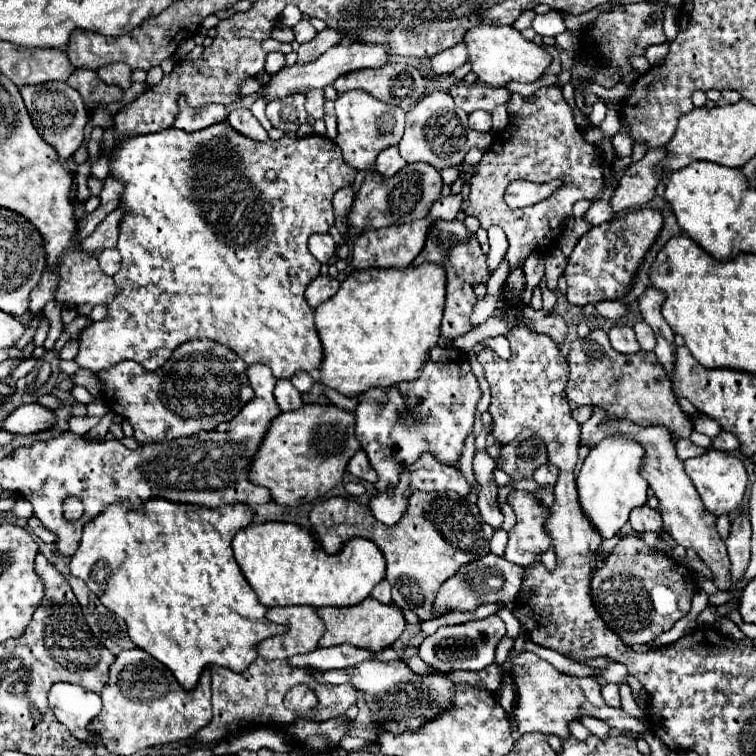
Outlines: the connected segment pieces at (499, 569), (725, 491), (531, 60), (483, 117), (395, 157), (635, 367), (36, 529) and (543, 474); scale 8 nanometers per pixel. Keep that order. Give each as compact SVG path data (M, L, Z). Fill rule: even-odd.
M485 555L479 561L473 561L471 565L465 565L459 569L459 573L443 583L443 589L439 589L439 597L435 601L435 609L451 609L451 611L475 611L483 603L505 603L507 607L513 607L521 589L523 581L523 567L505 561L499 555Z
M711 449L701 457L687 459L685 473L691 477L697 493L701 495L701 499L705 503L705 509L709 513L713 513L715 517L719 517L721 513L731 513L741 505L743 495L745 495L745 487L747 487L747 471L745 471L739 457Z
M479 25L467 33L465 45L469 51L469 63L479 75L479 81L491 87L505 87L509 81L535 83L551 65L551 55L543 47L523 39L515 27L507 25Z
M475 111L475 113L471 113L469 115L469 125L475 131L489 133L491 131L491 113L487 113L487 111Z
M389 147L383 153L379 153L375 169L383 175L383 177L393 177L397 171L401 171L405 167L405 159L399 155L397 147Z
M591 331L589 337L571 343L569 351L569 381L567 399L577 405L599 405L607 409L609 419L629 419L637 425L663 425L677 439L687 439L693 431L689 417L681 411L673 391L671 381L659 365L655 353L633 353L621 355L609 343L605 331ZM645 359L645 361L643 361Z
M31 517L31 519L29 519L29 527L31 527L31 531L33 531L41 541L45 541L45 543L55 543L55 533L51 533L49 529L45 529L45 527L39 523L37 517Z
M547 463L547 465L541 465L537 471L535 471L535 475L533 475L533 479L539 483L539 485L555 485L555 481L557 481L557 469L555 469L555 465L551 465L551 463Z

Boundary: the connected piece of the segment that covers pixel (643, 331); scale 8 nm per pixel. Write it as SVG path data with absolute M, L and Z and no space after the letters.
M645 321L635 323L633 329L635 329L635 335L637 335L637 341L639 341L641 349L643 349L643 351L653 351L653 349L655 349L655 343L657 343L653 329L651 329Z

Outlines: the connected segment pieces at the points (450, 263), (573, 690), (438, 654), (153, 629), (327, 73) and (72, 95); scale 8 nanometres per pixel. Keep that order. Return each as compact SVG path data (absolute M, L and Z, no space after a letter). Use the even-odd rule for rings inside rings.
M439 221L425 243L425 249L419 253L419 257L413 261L413 265L421 265L425 261L429 263L439 263L447 269L447 303L445 303L445 313L443 313L443 323L441 323L441 335L447 339L455 339L459 335L465 335L471 331L469 315L473 311L473 305L477 301L471 285L473 283L485 283L487 281L487 255L481 253L481 245L475 237L467 235L467 229L461 221Z
M509 651L509 655L511 655L511 663L513 663L511 677L517 687L517 701L515 701L515 709L513 709L513 717L517 719L517 729L511 733L515 741L521 739L525 733L533 733L533 731L567 739L571 735L569 723L577 721L581 717L587 717L587 715L597 717L597 719L609 723L609 727L615 727L619 731L625 731L625 729L635 731L635 733L649 731L647 721L627 717L621 709L613 709L613 707L605 705L605 701L601 697L601 687L595 677L577 679L577 677L563 675L551 663L539 659L531 651L523 651L517 657L513 651Z
M491 615L481 621L469 621L465 625L439 627L435 635L425 637L419 645L419 657L439 673L453 673L459 669L481 671L493 663L497 643L505 635L505 623L499 615Z
M149 501L147 505L143 505L143 509L139 509L139 513L131 513L129 509L121 509L119 505L111 505L111 509L107 509L107 513L101 513L95 521L89 521L83 529L83 537L81 537L81 545L77 549L77 553L71 557L71 575L83 579L87 583L87 587L101 599L101 603L111 609L113 613L117 613L119 617L125 619L127 623L127 629L129 629L129 637L131 641L147 651L151 657L155 657L157 661L161 661L173 675L175 679L179 681L179 685L185 689L185 691L191 691L203 669L211 667L211 665L221 665L221 667L227 667L231 671L245 671L255 659L257 659L257 645L271 637L271 635L281 635L285 633L285 627L283 625L277 625L277 623L271 623L271 621L265 621L265 613L267 613L267 607L259 603L255 591L251 589L251 585L247 583L247 579L243 577L235 557L233 557L233 549L231 549L231 539L233 535L251 525L253 521L253 511L247 509L247 505L227 505L227 509L195 509L195 505L171 505L169 501ZM99 571L107 571L107 579L105 579L105 585L95 581L95 573Z
M367 43L335 45L327 53L323 53L323 57L319 57L319 61L315 61L315 63L307 63L307 65L295 63L291 67L283 67L277 75L271 75L269 85L263 87L263 97L267 101L271 101L271 99L283 99L283 97L289 97L289 95L295 95L295 93L307 93L311 89L323 89L345 73L359 71L359 69L383 67L391 59L391 55L393 53L389 53L385 45L367 45Z
M51 81L51 83L39 83L39 85L23 85L19 87L23 101L27 105L27 111L33 119L35 129L41 133L41 137L45 141L49 141L49 145L55 147L55 151L59 153L61 163L65 163L83 143L83 129L89 121L89 113L83 105L83 99L79 95L77 89L69 87L63 81Z

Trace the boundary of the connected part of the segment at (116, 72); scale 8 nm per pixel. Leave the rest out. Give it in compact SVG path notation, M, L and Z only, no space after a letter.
M111 63L105 65L97 71L97 75L107 83L107 85L117 85L121 89L131 87L131 67L123 63Z

